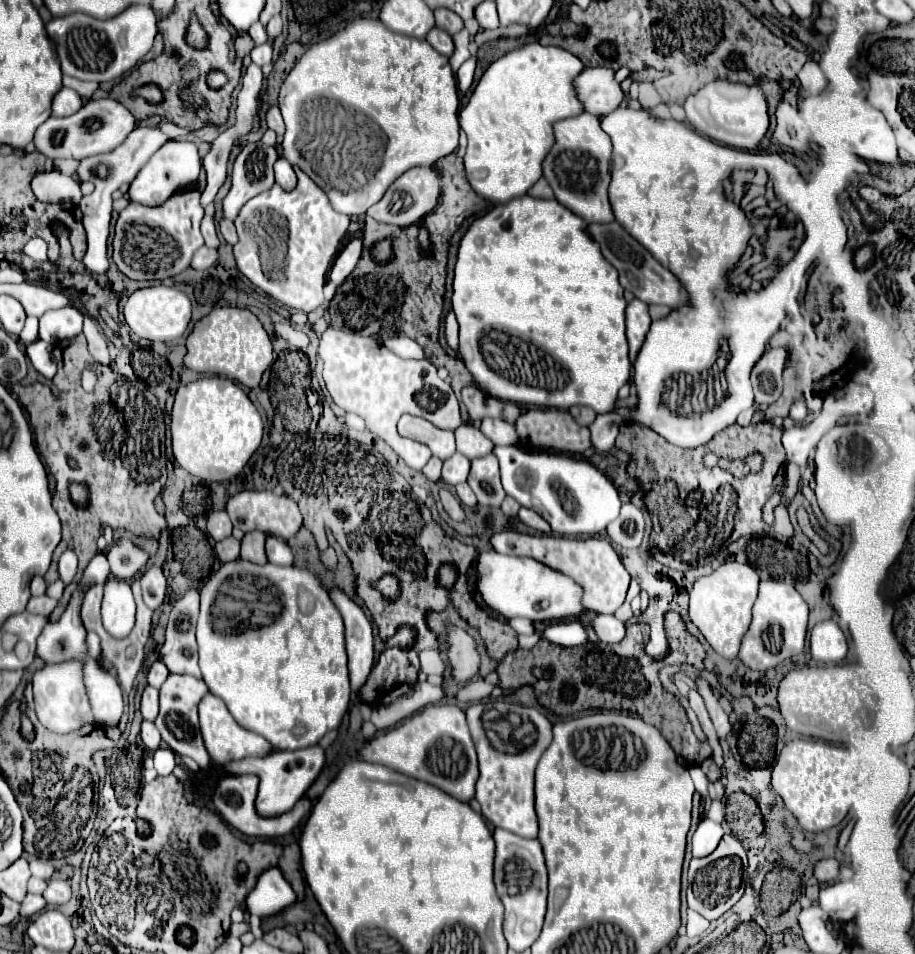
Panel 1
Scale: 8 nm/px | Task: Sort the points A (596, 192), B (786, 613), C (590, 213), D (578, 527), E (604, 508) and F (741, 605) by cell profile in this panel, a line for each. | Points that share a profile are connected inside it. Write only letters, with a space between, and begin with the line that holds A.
A C
B
D E
F

